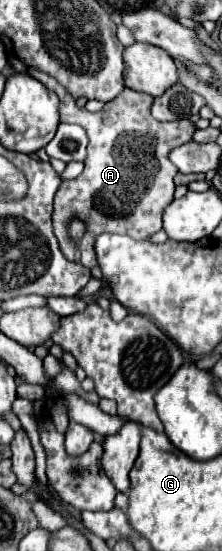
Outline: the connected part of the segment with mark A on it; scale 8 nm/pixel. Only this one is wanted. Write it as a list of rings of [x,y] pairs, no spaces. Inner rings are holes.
[[[28,68],[28,74],[54,90],[60,98],[60,122],[80,124],[88,132],[88,156],[84,160],[84,172],[74,180],[64,180],[54,198],[54,234],[60,242],[60,250],[72,262],[80,262],[86,268],[94,268],[96,252],[94,240],[98,234],[116,232],[128,234],[136,240],[150,238],[162,228],[162,210],[174,200],[174,176],[176,166],[168,160],[168,152],[176,146],[190,142],[194,124],[186,118],[172,122],[158,122],[150,116],[152,96],[124,88],[114,100],[106,102],[102,112],[88,112],[80,108],[72,94],[62,90],[62,84],[42,74],[42,70]],[[70,220],[82,220],[86,224],[84,236],[74,242],[70,238]]]

